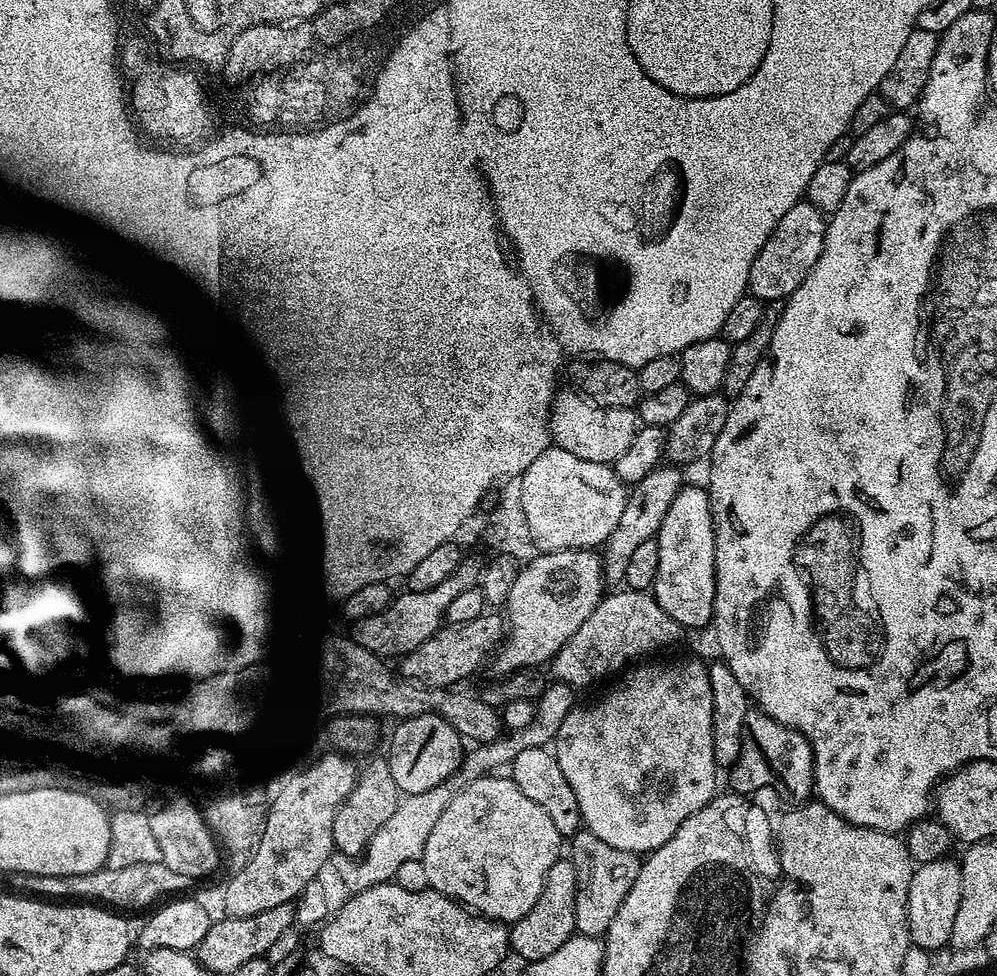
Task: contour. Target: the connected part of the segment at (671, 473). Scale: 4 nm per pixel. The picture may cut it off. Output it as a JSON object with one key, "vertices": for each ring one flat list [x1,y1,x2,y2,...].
{"vertices":[[661,466,655,468,650,474,646,474,642,482,631,485,622,518,618,521,618,526,614,527,614,532,602,545,604,579,609,585,616,586,623,581,630,557,638,546,642,546,642,542,656,539,662,520,666,518,667,511,670,510,670,504,680,493,682,481,680,481,679,470,681,469,676,466]]}

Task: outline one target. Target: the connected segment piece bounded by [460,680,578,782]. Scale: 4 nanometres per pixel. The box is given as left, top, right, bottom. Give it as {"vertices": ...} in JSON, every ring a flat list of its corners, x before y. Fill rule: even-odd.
{"vertices":[[553,681,549,683,540,699,537,701,537,713,540,717,537,717,526,727,515,729,510,737,501,736,499,739,492,743,475,745,471,747,462,758,462,765,460,768,461,777,467,781,478,780,484,776,491,775,496,771,502,770,500,768,509,767,514,758,526,749,541,748,549,745,556,736,559,735,562,722,572,712,573,708,577,705,575,687,571,684,562,683,560,681]]}

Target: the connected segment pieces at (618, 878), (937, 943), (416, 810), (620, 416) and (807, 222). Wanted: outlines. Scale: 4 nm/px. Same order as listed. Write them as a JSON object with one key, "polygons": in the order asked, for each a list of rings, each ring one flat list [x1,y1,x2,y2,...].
{"polygons":[[[581,830,571,837,570,859,578,874,578,897,576,902,576,932,581,936,603,937,608,931,614,914,634,886,640,873,641,857,634,852,608,846,592,832]],[[943,858,919,865,912,873,908,891,909,941,930,954,949,947,954,918,958,914,958,902,962,902,962,874,955,859]],[[449,783,440,784,438,788,424,793,422,795,410,795,401,797,400,803,394,814,390,814,390,819,378,830,374,838,371,840,366,853,359,861,360,868,358,870,355,859,351,856,336,852,336,866,342,872,343,881,350,890,355,894,367,890,374,885,392,882,400,866,408,861,419,860,424,855,425,842,428,839,430,831,432,831,438,818,442,814,442,810,446,808,448,802,455,796,455,789,450,789]],[[557,391,552,404,552,444,562,450,576,454,589,462,615,465,626,450,630,450,630,442,636,440,636,433,642,427,642,421,635,407,611,408,600,405,583,391]],[[801,202,790,206,790,210,786,210,782,222,778,222,778,226,774,226,770,238,766,238,766,246,762,246,758,258,754,258,754,266,750,266,748,292,765,302,770,300,787,301,788,297,794,294,794,290,798,290,798,286,802,286,806,274,810,274,810,270,814,270,814,262,818,262,818,258,822,254,827,229,828,220,825,213,817,210,814,205]]]}

